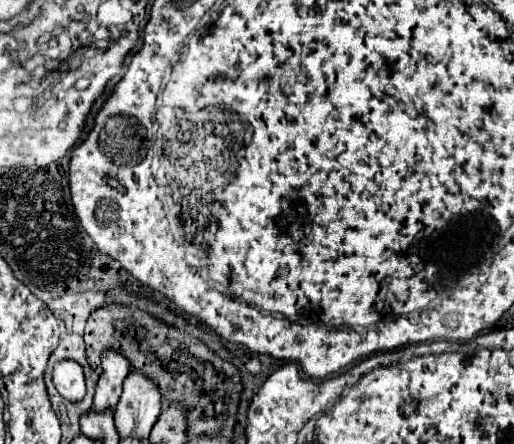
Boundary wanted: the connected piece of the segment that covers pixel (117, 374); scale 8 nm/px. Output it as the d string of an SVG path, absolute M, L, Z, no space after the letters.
M116 351L102 353L102 367L104 373L98 381L96 395L94 395L94 411L102 413L102 409L112 409L122 395L122 383L130 373L130 365L124 355Z

